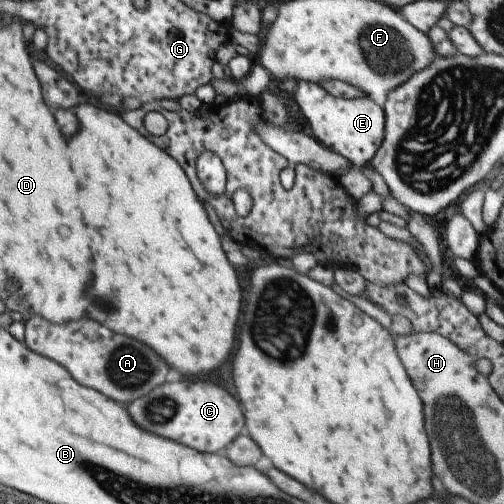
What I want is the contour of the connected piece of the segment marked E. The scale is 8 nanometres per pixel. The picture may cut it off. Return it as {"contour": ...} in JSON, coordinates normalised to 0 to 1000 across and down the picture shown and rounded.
{"contour":[[[585,159],[587,181],[581,198],[609,234],[617,262],[647,294],[677,306],[700,331],[732,329],[750,302],[764,268],[764,226],[760,212],[750,210],[732,190],[685,196],[667,192],[643,179],[631,165],[615,159]]]}

